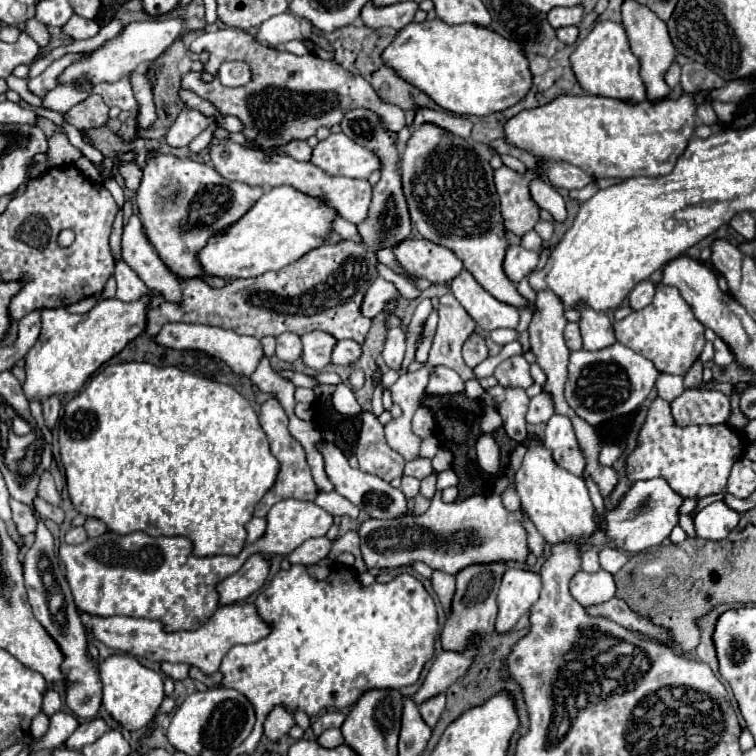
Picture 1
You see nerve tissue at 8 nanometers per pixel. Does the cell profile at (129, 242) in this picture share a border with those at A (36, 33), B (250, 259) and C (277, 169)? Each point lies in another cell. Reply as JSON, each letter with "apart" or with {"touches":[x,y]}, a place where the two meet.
{"A":"apart","B":"apart","C":"apart"}

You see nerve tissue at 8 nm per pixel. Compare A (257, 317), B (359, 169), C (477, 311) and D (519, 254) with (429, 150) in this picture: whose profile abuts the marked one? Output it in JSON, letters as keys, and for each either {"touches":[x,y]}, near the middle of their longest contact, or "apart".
{"A":{"touches":[402,191]},"B":"apart","C":{"touches":[488,291]},"D":{"touches":[504,270]}}

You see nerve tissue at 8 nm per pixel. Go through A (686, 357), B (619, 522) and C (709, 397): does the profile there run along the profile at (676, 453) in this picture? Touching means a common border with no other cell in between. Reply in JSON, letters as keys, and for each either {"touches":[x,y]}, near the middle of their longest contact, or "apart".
{"A":"apart","B":{"touches":[664,481]},"C":{"touches":[692,424]}}

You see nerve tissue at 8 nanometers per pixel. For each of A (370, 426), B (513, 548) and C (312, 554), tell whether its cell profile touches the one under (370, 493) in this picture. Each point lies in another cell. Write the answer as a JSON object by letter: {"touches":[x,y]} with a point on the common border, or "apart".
{"A":{"touches":[373,474]},"B":{"touches":[385,518]},"C":"apart"}

